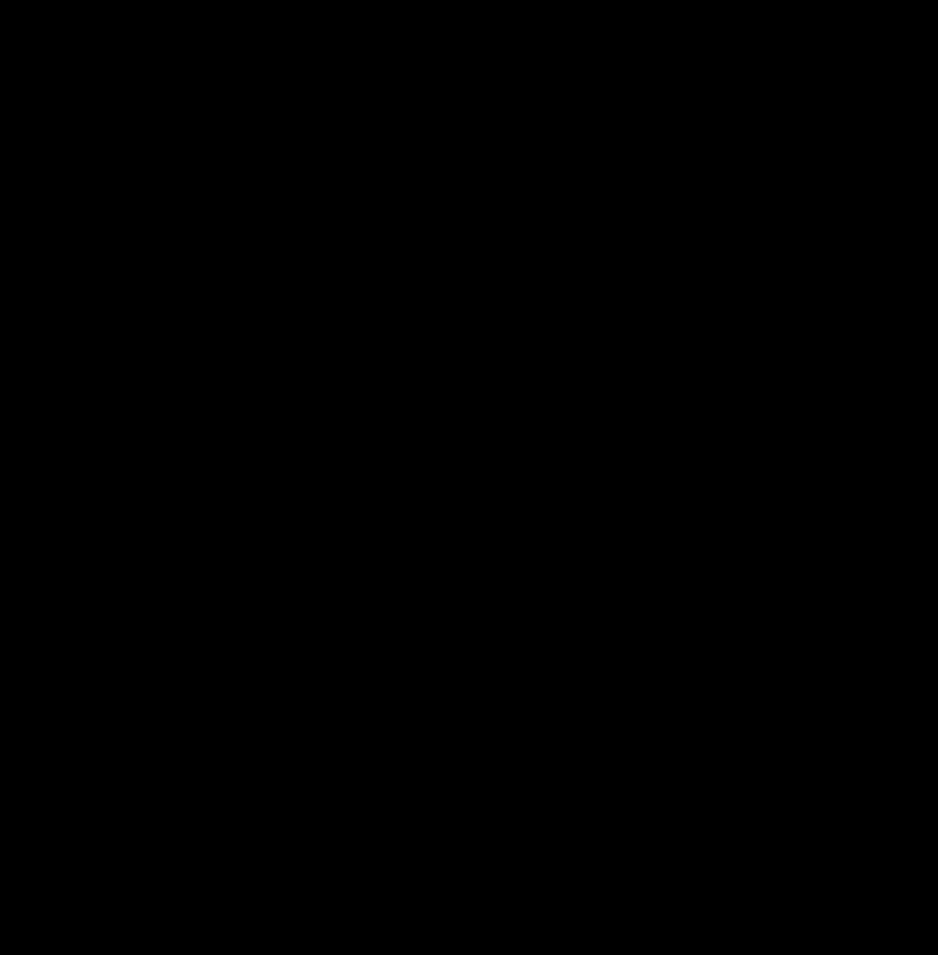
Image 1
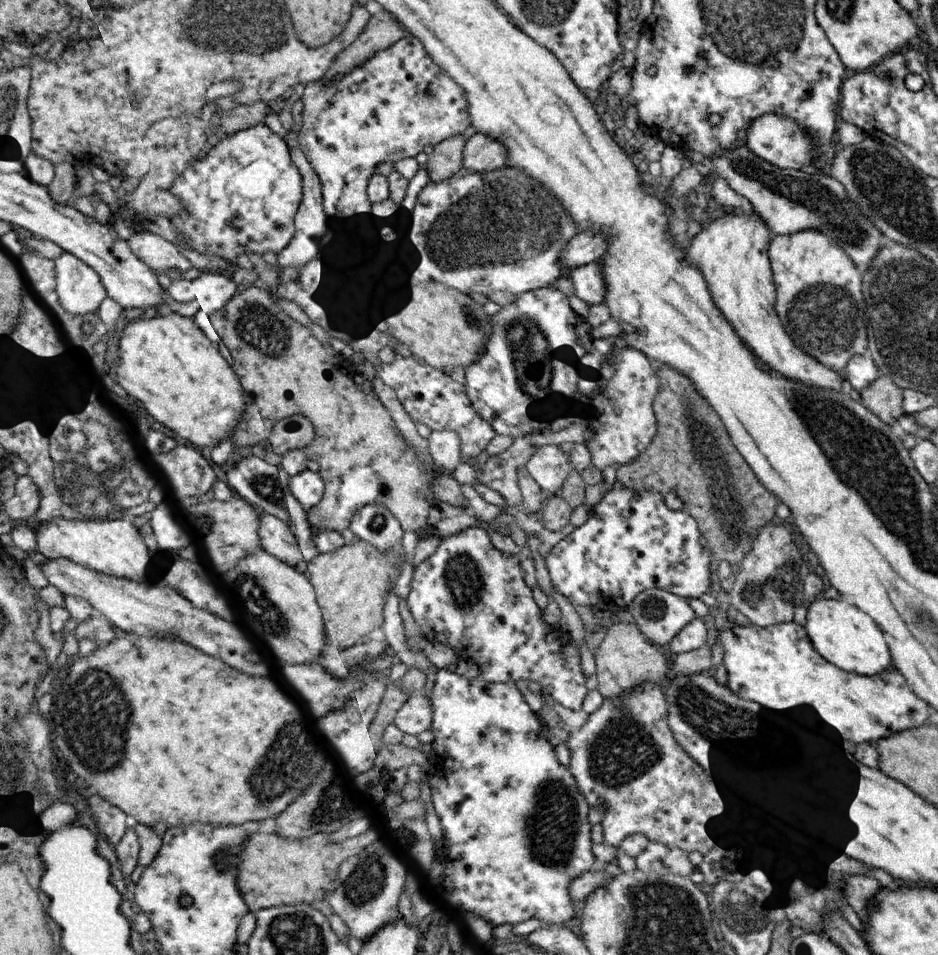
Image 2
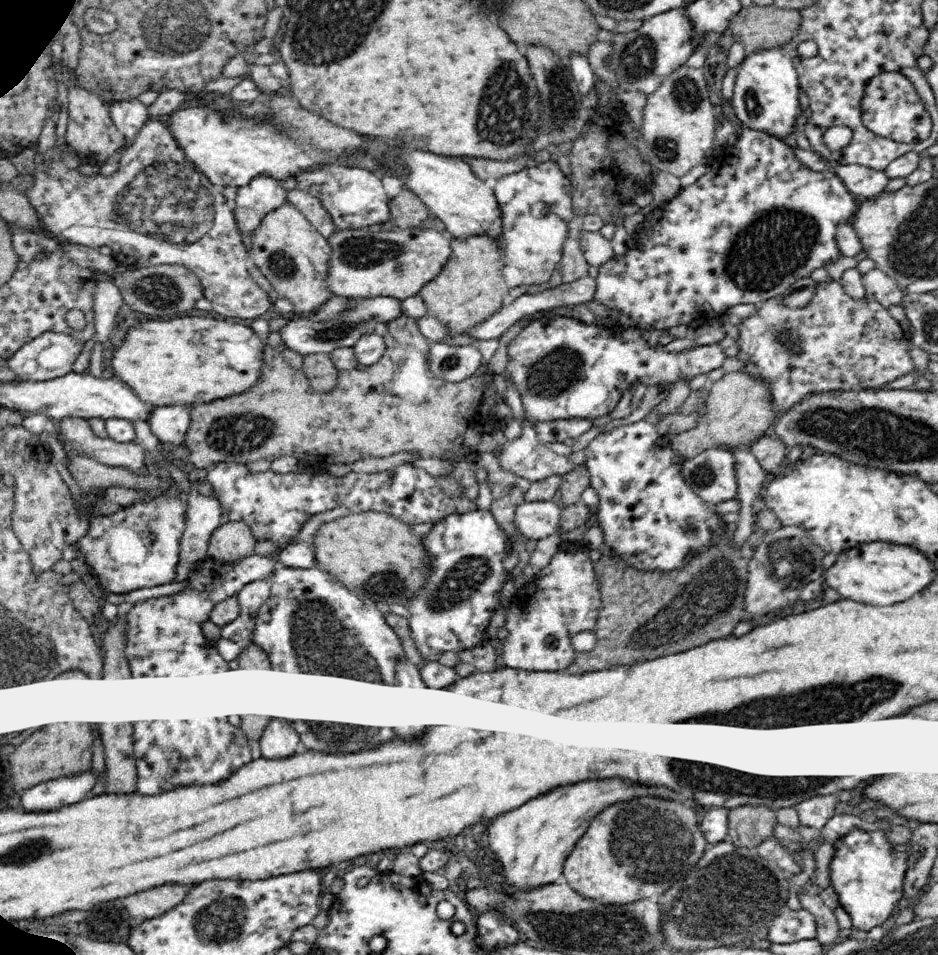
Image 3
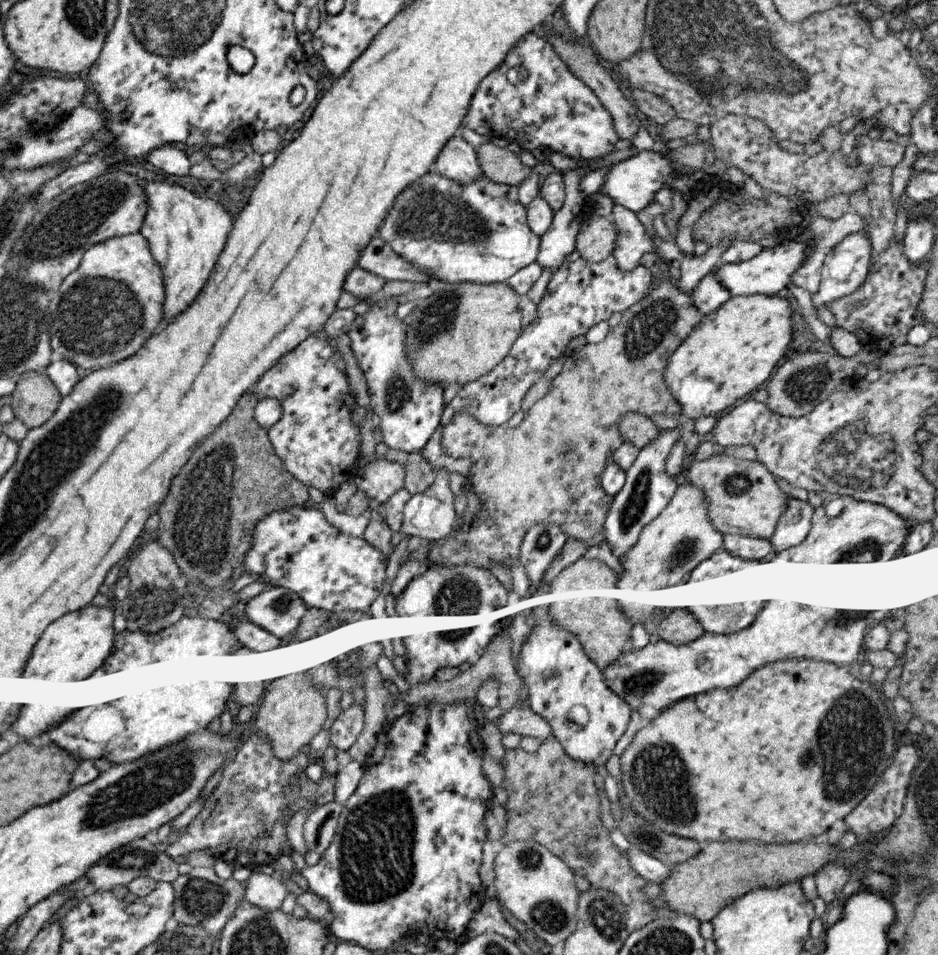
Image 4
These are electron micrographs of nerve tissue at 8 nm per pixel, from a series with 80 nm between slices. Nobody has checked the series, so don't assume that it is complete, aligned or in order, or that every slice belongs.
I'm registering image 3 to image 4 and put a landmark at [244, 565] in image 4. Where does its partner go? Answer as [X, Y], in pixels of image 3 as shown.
[702, 532]

